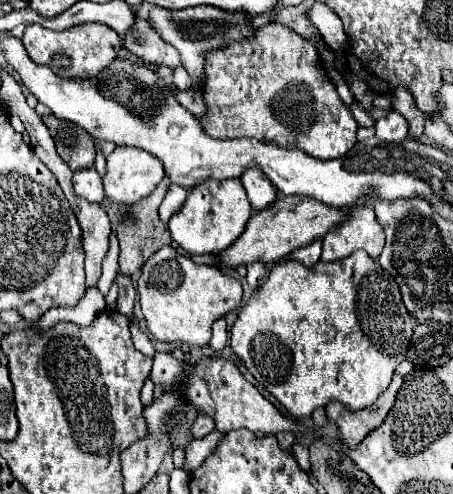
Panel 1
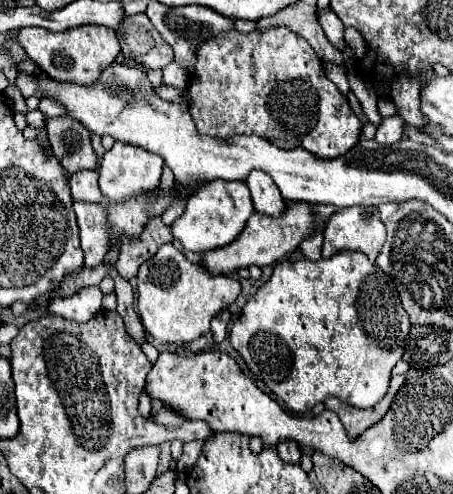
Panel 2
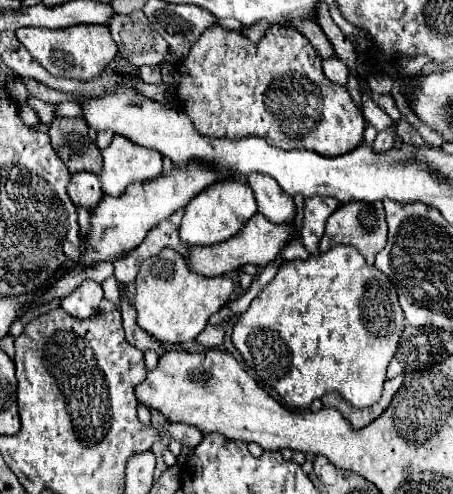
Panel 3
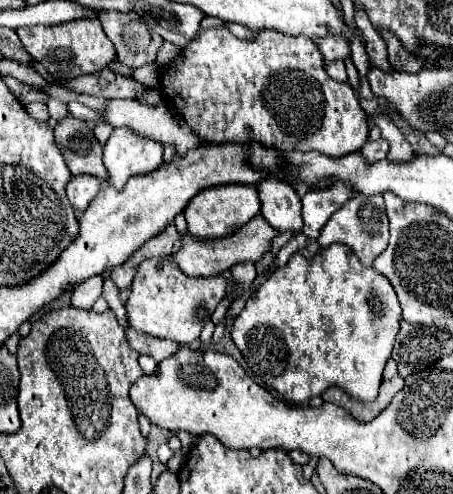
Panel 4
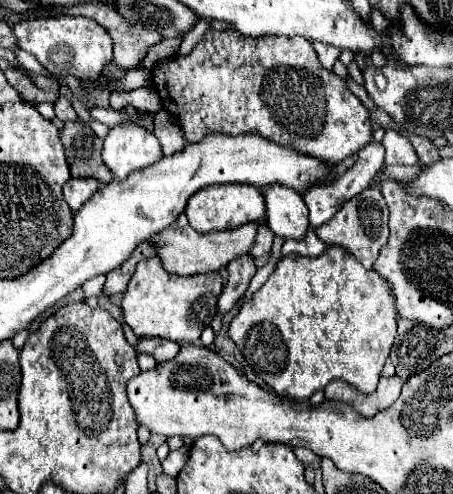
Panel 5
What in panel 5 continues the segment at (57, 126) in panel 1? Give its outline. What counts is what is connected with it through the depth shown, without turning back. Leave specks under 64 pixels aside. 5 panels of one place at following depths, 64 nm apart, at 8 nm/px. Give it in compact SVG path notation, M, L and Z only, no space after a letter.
M80 120L66 122L60 130L60 140L74 178L90 176L104 184L114 180L112 172L108 172L102 162L102 140L90 130L88 124Z

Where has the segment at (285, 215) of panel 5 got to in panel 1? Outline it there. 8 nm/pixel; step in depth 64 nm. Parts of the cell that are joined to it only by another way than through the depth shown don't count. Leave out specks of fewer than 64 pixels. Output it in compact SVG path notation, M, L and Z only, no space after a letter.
M256 168L244 170L244 174L240 176L240 182L254 210L264 210L276 200L276 188L272 186L270 180L266 180L266 176L260 170Z

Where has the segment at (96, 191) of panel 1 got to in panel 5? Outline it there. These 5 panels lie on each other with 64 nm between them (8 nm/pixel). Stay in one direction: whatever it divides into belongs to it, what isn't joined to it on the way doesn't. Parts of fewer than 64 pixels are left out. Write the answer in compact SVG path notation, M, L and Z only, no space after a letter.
M70 178L64 184L64 200L72 208L72 212L78 212L84 206L84 202L94 196L94 192L98 190L98 184L100 182L92 178Z

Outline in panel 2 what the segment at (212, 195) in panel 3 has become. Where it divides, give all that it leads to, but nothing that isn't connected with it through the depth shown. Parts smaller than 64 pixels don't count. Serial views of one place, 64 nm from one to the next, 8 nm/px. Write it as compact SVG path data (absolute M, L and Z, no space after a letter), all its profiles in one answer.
M212 180L200 186L192 196L188 196L184 214L174 220L172 234L190 252L210 252L228 246L244 230L246 220L252 216L252 200L246 182L224 182Z

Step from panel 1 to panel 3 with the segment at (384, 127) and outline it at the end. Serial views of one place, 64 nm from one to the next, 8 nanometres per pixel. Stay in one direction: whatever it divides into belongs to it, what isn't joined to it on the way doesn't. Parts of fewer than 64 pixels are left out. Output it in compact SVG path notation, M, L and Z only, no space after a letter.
M396 124L386 128L386 130L382 130L382 132L378 132L378 136L376 136L372 146L374 146L376 152L386 152L386 148L394 146L394 140L396 140Z

